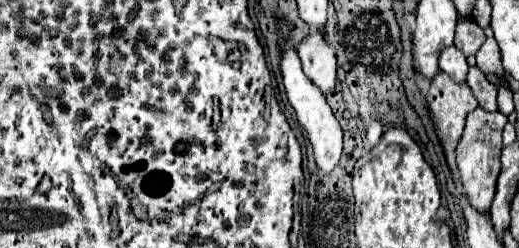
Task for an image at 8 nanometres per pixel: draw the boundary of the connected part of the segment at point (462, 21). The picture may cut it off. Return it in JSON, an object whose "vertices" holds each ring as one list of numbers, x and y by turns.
{"vertices":[[459,18,457,20,457,34,455,34,455,46,465,54,465,56,475,56,485,42,483,28,471,18]]}

